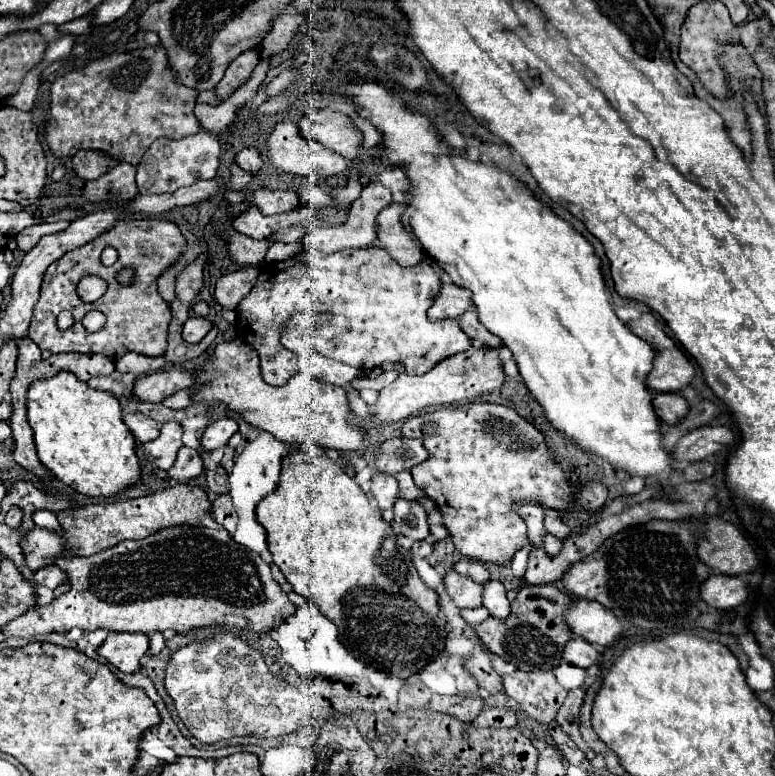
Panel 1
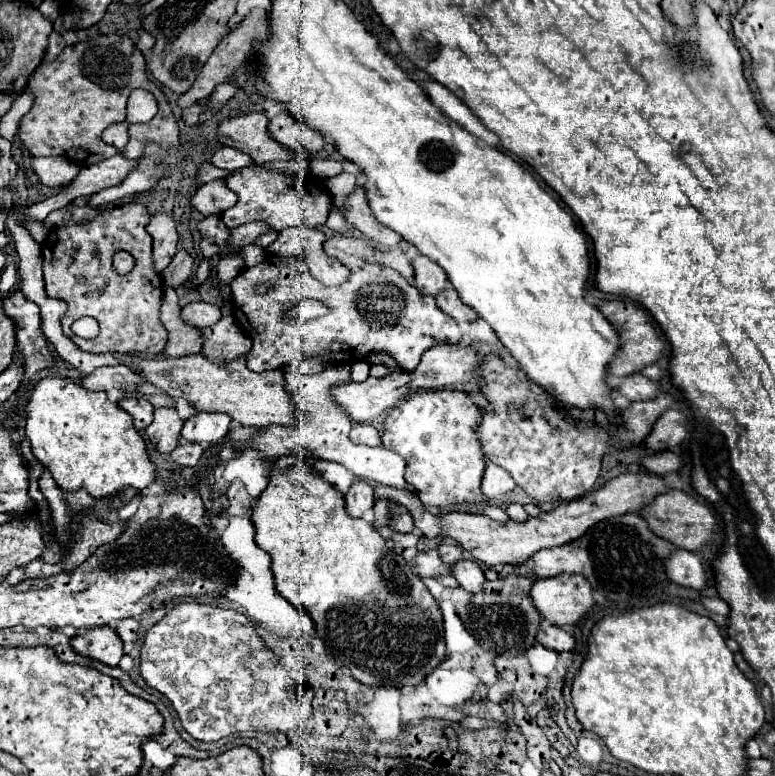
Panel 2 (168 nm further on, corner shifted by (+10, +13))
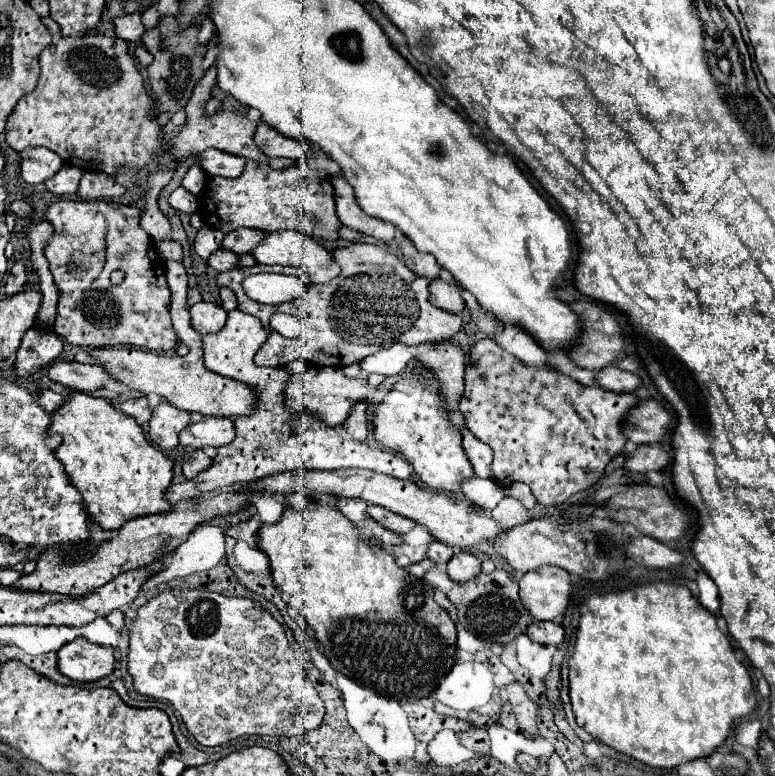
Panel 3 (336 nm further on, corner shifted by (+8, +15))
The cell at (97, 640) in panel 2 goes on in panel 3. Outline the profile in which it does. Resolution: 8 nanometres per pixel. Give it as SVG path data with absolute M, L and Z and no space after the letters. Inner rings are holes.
M87 638L65 644L57 656L59 670L77 682L93 682L109 676L115 668L115 648L93 644Z

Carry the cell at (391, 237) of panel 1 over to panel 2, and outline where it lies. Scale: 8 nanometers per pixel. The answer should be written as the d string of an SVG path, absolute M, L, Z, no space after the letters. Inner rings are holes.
M357 186L357 190L353 190L353 194L349 194L349 202L345 202L345 206L339 210L341 210L343 218L351 226L361 230L369 240L373 240L381 246L389 246L389 248L395 248L401 242L401 236L397 232L393 232L391 228L387 228L375 220L361 186Z

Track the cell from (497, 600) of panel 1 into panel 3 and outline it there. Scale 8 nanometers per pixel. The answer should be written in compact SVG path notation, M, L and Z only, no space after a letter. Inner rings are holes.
M459 552L447 562L447 574L451 580L465 582L481 572L481 560L471 552Z

